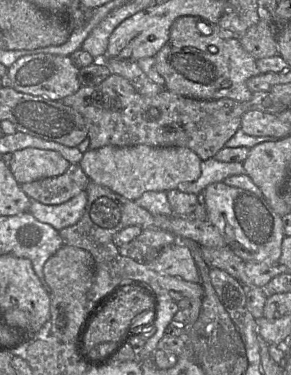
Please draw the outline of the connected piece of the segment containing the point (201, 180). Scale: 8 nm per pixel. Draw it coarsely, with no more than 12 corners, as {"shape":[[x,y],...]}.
{"shape":[[213,157],[201,162],[196,181],[177,189],[198,195],[212,183],[246,174],[243,163],[225,163]]}

